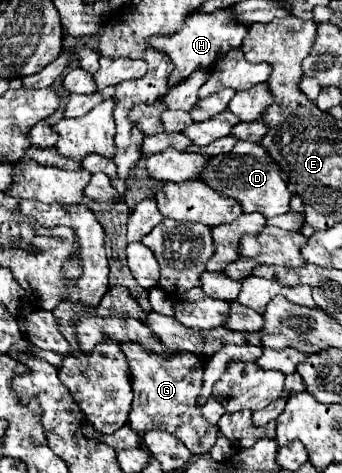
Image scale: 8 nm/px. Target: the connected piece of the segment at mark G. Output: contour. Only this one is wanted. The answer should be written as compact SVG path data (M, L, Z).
M122 343L122 351L130 363L132 393L134 393L132 411L128 417L130 427L138 433L146 433L150 429L166 429L176 439L180 439L194 455L208 453L216 443L218 429L204 421L202 411L196 405L204 373L200 359L192 353L166 359L156 353L144 351L142 345L138 343Z

